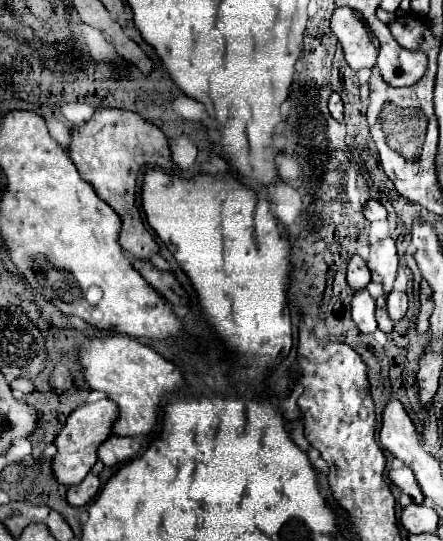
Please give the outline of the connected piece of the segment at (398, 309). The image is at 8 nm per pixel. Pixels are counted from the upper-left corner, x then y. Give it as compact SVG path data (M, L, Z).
M392 291L388 295L388 315L390 315L390 319L394 323L398 323L398 321L404 319L406 311L408 311L408 297L406 297L406 293Z

